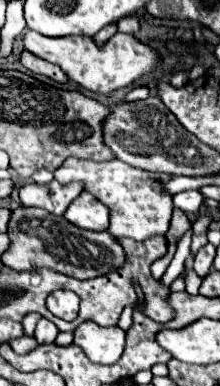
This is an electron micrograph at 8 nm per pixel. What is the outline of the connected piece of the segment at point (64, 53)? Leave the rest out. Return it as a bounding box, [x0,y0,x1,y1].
[21,30,157,94]

